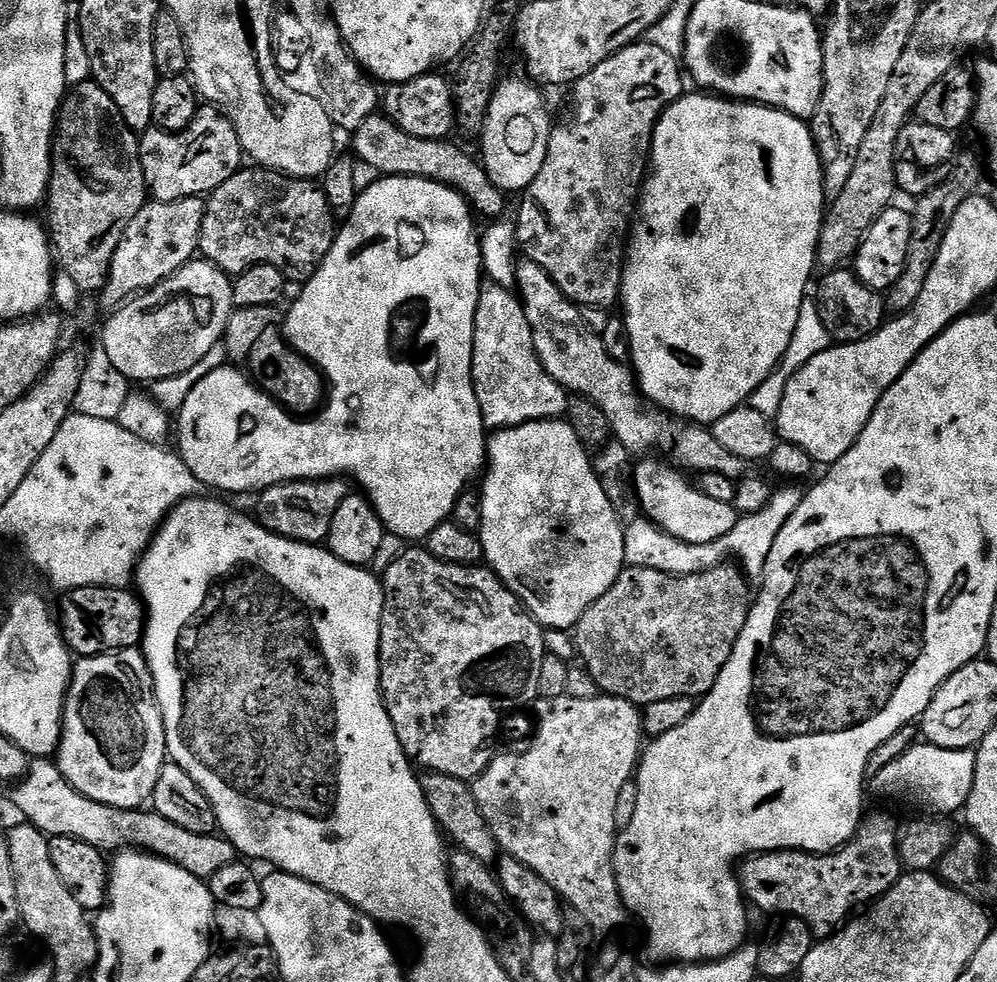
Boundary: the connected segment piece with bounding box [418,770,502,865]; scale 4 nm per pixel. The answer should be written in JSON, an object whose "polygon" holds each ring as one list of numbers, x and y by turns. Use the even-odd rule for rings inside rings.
{"polygon":[[427,770,421,771,418,779,422,786,422,794,426,798,426,806,430,806,432,817,439,824,441,833,451,843,453,840,459,851,478,858,483,864,491,865,501,855,502,849,497,844,478,802,474,798,471,787,458,778,450,778,446,774]]}

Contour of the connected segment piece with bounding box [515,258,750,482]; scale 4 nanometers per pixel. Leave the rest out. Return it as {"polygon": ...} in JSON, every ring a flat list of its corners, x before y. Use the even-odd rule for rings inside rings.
{"polygon":[[524,258,517,263,515,291,526,310,534,350,546,374,562,385,565,392,584,397,598,406,609,422,611,435,622,442,633,457,644,458,649,454,672,452,671,463,689,473,722,474,735,482,749,475,749,461,738,458,738,454,730,454,730,450,726,450,726,446,714,438,711,427,681,420,644,399,633,369,628,364,619,364,610,358,610,354,606,354,606,344,600,335,586,326,580,308,573,300,568,300,562,290,558,290,550,274,546,274,538,262]]}

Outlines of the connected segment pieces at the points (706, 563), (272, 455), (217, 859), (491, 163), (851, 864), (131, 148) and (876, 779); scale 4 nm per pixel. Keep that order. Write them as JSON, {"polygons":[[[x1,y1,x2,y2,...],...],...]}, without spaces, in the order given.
{"polygons":[[[800,486,777,487,773,491,770,502,758,510,758,514,740,516,734,530,722,539,705,544,691,544,674,538,647,518,641,518,624,525,624,562,629,568,649,568,662,570,666,574,685,576,710,570,714,566,725,563,729,558,738,562,749,581,756,582,763,577,766,558,770,558,770,550,774,550,774,538,778,538,778,530,790,522,790,514,798,510,804,500,805,489]],[[385,176,374,182,374,186,370,186,365,192,359,193,356,198,356,204,352,211,348,213,343,221,342,227,336,233,336,241,332,244,330,254,326,254,326,258,322,262,322,266,310,277,308,283,304,285,302,290,302,298,291,301,292,308,286,312,286,339,301,357,310,358,312,363,317,365,321,373,326,374,326,384,330,391,326,396,326,410,319,413,318,418,290,418,289,413,285,411,281,405,277,404,271,396,265,394,261,389,252,383,251,379,241,369,235,366,225,366,214,370,210,374,206,374,206,378,202,378,202,382,198,382,198,386,194,386,194,390,190,390,190,398,186,398,186,402,180,407,178,419,180,419,180,445,178,451,180,457,186,462,186,466,190,466,190,470,194,474,194,478,198,478,204,483,205,489,217,488,220,492,253,492,259,494,265,488,273,488,276,484,285,484,291,480,322,480,325,478,351,478,357,480,361,484,363,495,368,497,369,504,376,509,381,522,389,533,400,536,404,542,420,542,427,538,434,530,434,526,444,523,451,517,454,506,458,502,458,498,469,487,468,484,476,475,481,475,482,469,486,464,486,429,484,419,482,418,482,410,478,406,478,398,474,394,474,382,472,381,472,355,474,354,474,318,478,310,478,298,480,297,480,285,482,283,482,269,480,266,480,236,478,228,472,225,474,221,474,213,464,195,461,192,455,192,453,188,448,188,445,184,439,184,433,180,426,178,414,178,413,176]],[[48,758,33,759,28,777,15,785,11,792,12,804,24,815,21,817,49,838,74,838,101,850,120,850,125,846,135,846,182,866,182,870,205,882,218,874,218,870,235,864,238,860,236,847,223,834,194,834,190,830,182,830,182,826,174,826,170,818,162,818,154,810,111,808,102,802,86,798,78,790,74,790,70,782,66,782,59,763]],[[501,79,496,91,492,93,492,101,486,114,484,131,479,133,482,163,488,177,505,194,523,193,525,188,538,178,538,170,542,170,542,162,546,162,546,150,550,142,550,134,554,120,548,117,548,108,544,105,544,96,533,81]],[[865,815,852,839,835,852,817,854,815,852,761,852,753,854,738,868,741,893,752,900,764,912,781,912,781,917,795,918,810,926,813,937,827,938,853,915,852,908,859,904,871,905,885,896,902,875,900,845,898,843,898,824,888,816]],[[90,79,71,85,70,91,60,102,56,117,56,130,52,138,52,181,48,184,46,227,59,267,70,274,81,293,99,294,104,291,114,250,122,242,122,234,134,214,149,203,148,187,140,161,140,141,137,133,122,118,114,98,102,90,102,86]],[[918,742,914,744,912,748,906,752,906,754,902,754,902,757,896,758,894,762,890,762,890,764,887,765,885,769,881,771,881,773,874,776,872,778,872,784,874,784,875,790,884,796,888,796,890,798,900,798,902,800,910,800,926,808,932,808,934,810,938,810,940,812,937,812,937,813,940,813,940,814,948,814,944,812,954,812,954,811,956,811,957,813,958,811,961,811,963,809,965,802,968,801,970,794,973,792,975,765,976,765,976,754,973,749,964,749,962,751,946,750,944,747,936,747,933,744,930,744,927,742]]]}

